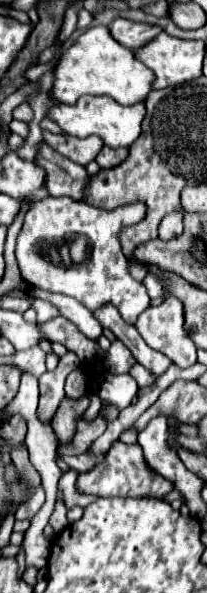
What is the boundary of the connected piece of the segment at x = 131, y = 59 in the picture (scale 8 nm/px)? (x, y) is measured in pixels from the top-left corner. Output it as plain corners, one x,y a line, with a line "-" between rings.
105,25
85,29
77,41
63,53
59,65
55,67
53,93
57,103
73,105
83,95
109,95
121,105
143,103
153,91
155,75
145,67
131,49
117,43

